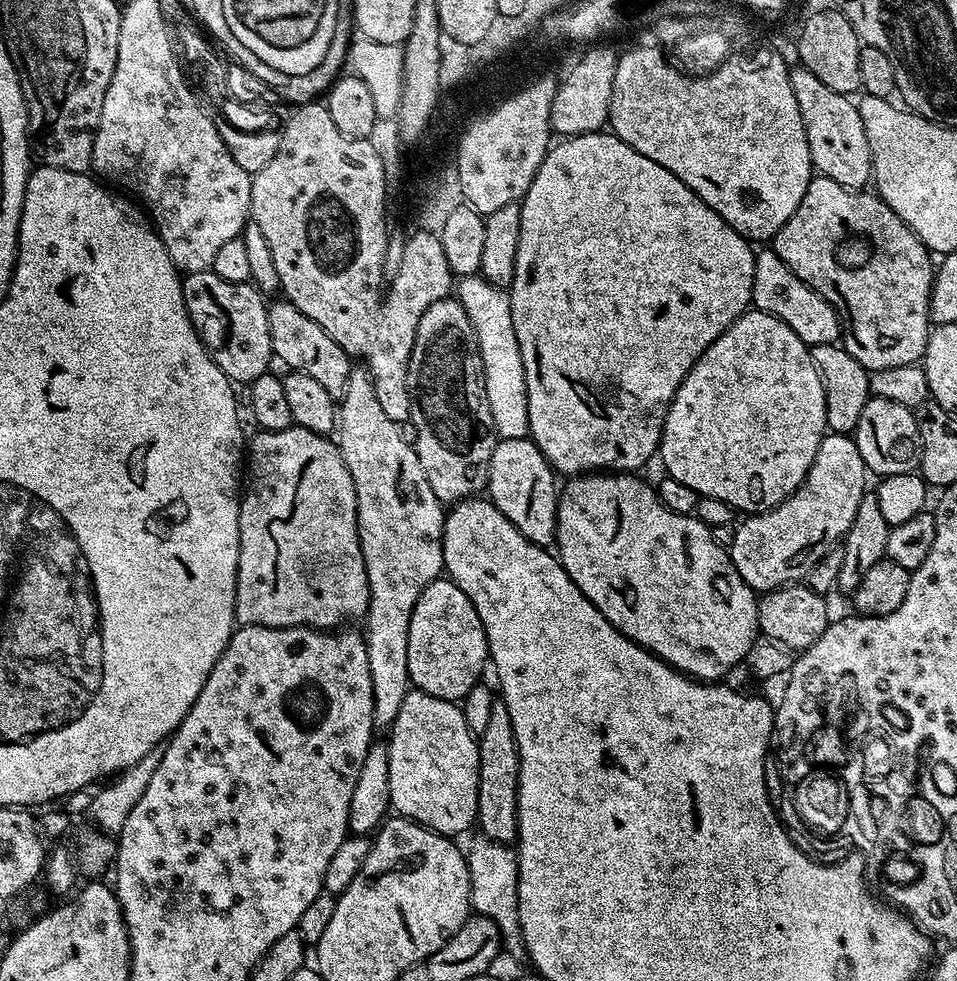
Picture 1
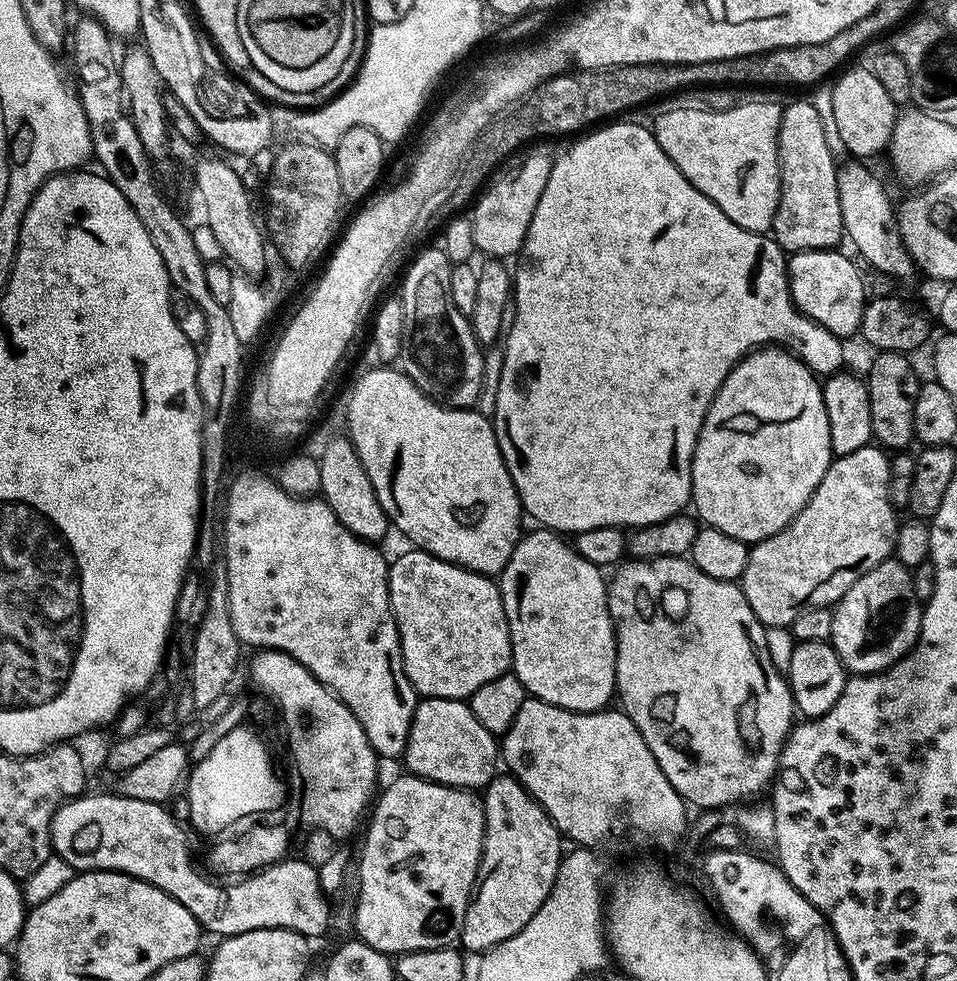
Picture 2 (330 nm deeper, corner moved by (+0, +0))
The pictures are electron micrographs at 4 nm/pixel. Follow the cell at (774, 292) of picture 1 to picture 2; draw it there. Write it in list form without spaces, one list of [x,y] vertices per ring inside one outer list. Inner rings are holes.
[[[831,248],[793,252],[788,256],[788,285],[797,310],[814,322],[826,326],[830,334],[841,338],[849,338],[860,332],[866,303],[866,280],[862,274],[860,277],[861,265],[849,256],[843,256],[840,250]]]

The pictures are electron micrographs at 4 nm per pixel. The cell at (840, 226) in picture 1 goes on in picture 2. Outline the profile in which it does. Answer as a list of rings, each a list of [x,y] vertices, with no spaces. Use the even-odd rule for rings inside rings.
[[[811,99],[796,100],[793,104],[784,104],[780,114],[778,130],[778,158],[780,159],[780,201],[774,214],[770,235],[785,253],[805,252],[806,250],[835,249],[839,240],[845,239],[842,222],[842,206],[838,202],[838,163],[832,157],[832,148],[828,145],[829,129],[822,122],[818,110],[814,110]]]

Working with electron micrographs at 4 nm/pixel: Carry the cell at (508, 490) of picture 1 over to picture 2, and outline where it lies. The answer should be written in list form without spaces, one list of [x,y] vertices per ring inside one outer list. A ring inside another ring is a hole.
[[[543,526],[535,529],[537,532],[525,531],[520,540],[514,546],[514,554],[510,554],[510,562],[500,572],[498,583],[500,585],[500,597],[506,610],[506,622],[510,630],[510,642],[512,643],[511,671],[522,682],[525,693],[529,697],[546,702],[550,706],[565,708],[571,712],[598,712],[609,707],[617,695],[616,690],[616,625],[612,623],[612,615],[608,609],[608,584],[606,576],[601,569],[596,568],[582,554],[576,552],[571,543],[568,544],[563,535],[551,531]]]

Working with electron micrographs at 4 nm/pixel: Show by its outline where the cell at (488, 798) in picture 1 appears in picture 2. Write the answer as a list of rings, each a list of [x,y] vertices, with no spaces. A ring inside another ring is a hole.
[[[497,774],[483,789],[484,801],[484,849],[480,855],[480,865],[476,871],[476,884],[472,888],[472,897],[466,906],[466,918],[462,922],[459,943],[465,944],[475,954],[483,954],[498,942],[514,938],[534,914],[546,902],[550,890],[556,881],[562,859],[562,837],[554,822],[542,810],[542,806],[532,795],[516,781],[511,774]]]

